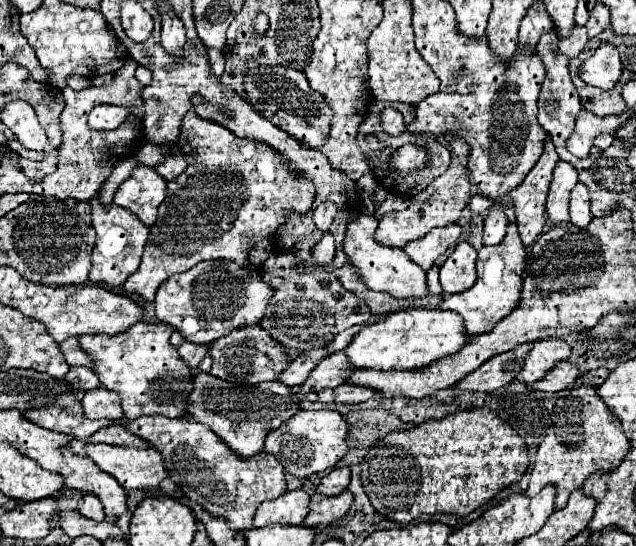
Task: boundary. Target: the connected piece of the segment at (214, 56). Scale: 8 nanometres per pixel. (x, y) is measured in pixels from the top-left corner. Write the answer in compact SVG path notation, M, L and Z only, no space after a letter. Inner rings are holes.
M210 49L210 51L208 51L208 59L210 59L212 73L214 73L216 77L220 77L220 75L224 73L224 55L222 55L222 51Z

